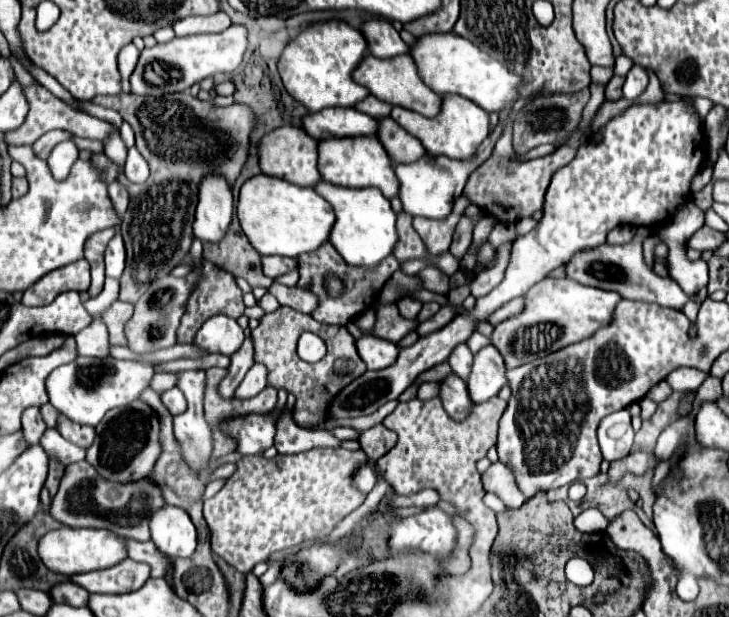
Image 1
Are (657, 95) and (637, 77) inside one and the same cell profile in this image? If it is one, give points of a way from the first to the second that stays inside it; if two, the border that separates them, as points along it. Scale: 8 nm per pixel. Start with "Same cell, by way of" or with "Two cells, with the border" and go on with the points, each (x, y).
Two cells, with the border (634, 102), (635, 99), (638, 99), (645, 92), (645, 89), (649, 84), (649, 76), (646, 68)

